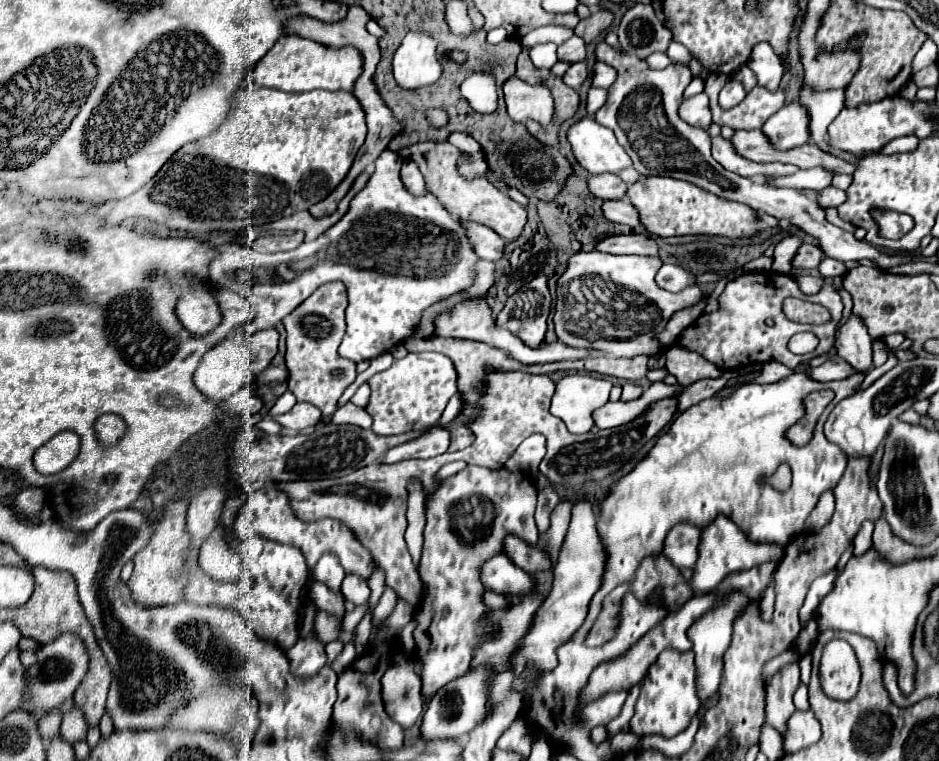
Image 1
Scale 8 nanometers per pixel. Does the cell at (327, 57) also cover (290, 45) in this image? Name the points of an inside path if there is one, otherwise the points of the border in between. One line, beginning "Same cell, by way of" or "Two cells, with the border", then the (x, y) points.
Same cell, by way of (326, 61), (313, 51)

